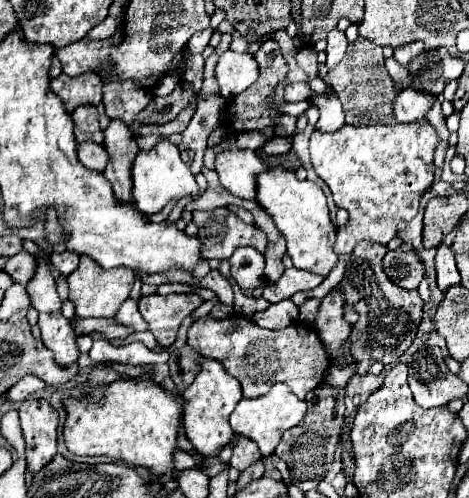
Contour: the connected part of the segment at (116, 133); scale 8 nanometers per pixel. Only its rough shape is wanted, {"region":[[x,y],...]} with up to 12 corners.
{"region":[[121,119],[105,129],[103,175],[117,199],[131,199],[131,163],[139,151]]}

